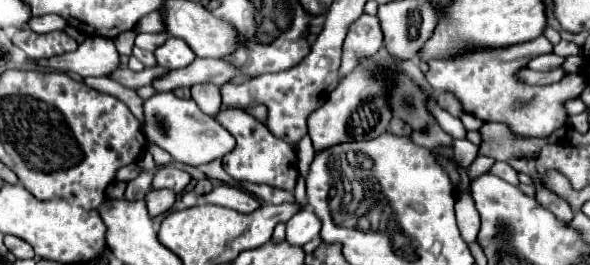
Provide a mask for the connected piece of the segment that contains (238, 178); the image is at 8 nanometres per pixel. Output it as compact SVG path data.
M224 109L216 115L216 121L234 135L236 147L230 155L222 159L224 171L232 177L234 183L264 183L270 187L280 187L286 191L294 191L298 181L298 157L296 149L286 141L274 137L258 119L238 109Z

